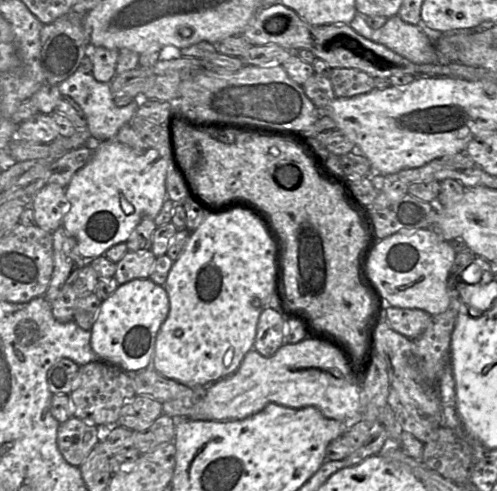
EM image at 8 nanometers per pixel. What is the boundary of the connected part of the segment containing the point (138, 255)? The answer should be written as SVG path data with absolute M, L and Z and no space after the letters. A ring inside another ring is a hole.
M150 249L137 252L127 251L116 262L114 278L119 285L136 278L149 278L155 260L156 256Z

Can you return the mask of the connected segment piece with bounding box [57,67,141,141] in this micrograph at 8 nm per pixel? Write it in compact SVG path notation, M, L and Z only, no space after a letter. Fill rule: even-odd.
M80 67L57 86L62 96L72 98L80 106L86 116L87 130L96 140L115 139L119 129L131 122L141 104L141 98L135 97L130 104L117 107L113 102L114 96L110 83L98 82L91 73L84 73Z

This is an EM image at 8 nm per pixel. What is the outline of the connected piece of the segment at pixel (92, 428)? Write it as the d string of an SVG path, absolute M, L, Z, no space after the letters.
M73 416L59 424L57 446L70 465L79 467L97 443L96 425Z

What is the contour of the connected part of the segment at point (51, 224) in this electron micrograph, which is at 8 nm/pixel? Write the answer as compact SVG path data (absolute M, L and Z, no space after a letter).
M47 183L35 195L31 207L35 225L53 232L62 225L62 219L69 208L65 188L56 183Z

